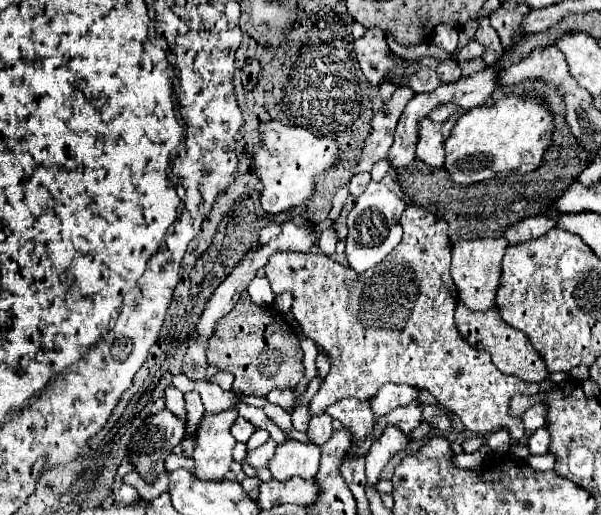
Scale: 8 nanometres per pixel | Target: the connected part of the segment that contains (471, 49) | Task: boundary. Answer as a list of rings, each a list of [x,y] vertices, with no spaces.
[[[470,41],[466,47],[462,47],[458,53],[454,53],[452,59],[460,63],[460,61],[468,61],[468,59],[482,57],[482,53],[484,53],[484,47],[480,43],[476,43],[476,41]]]

